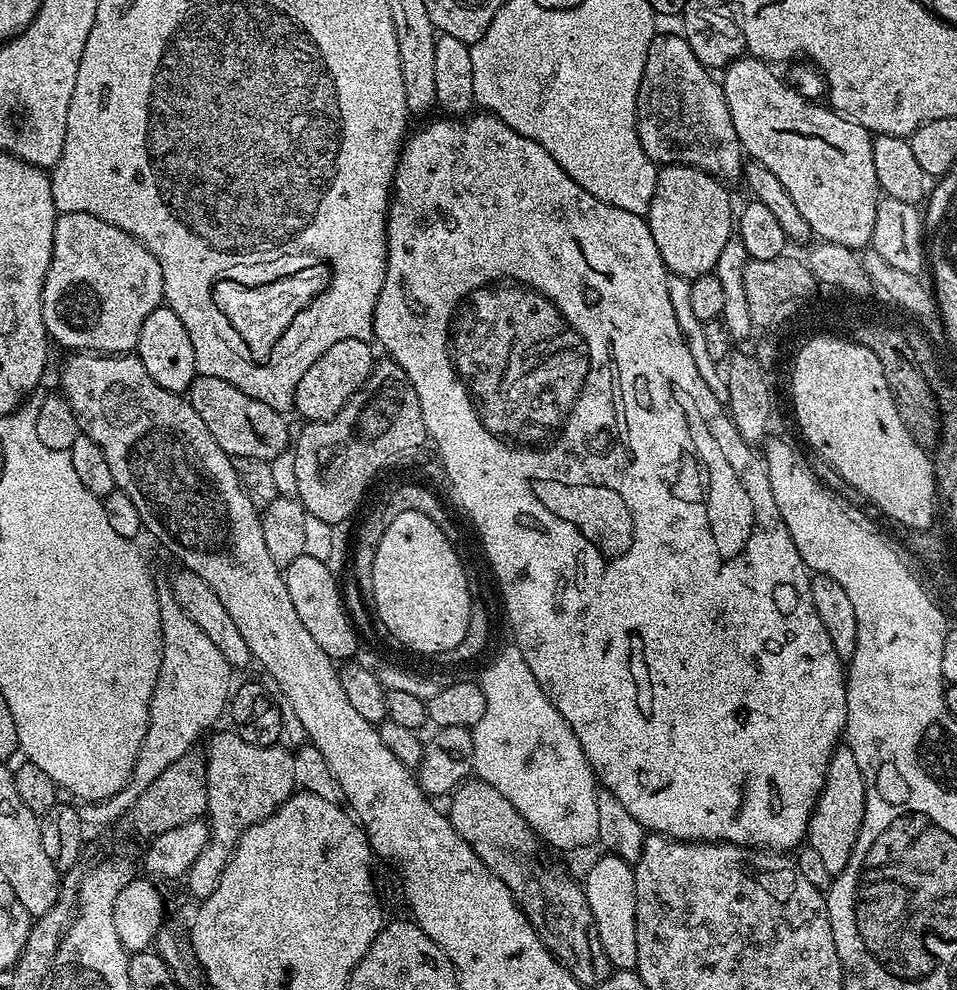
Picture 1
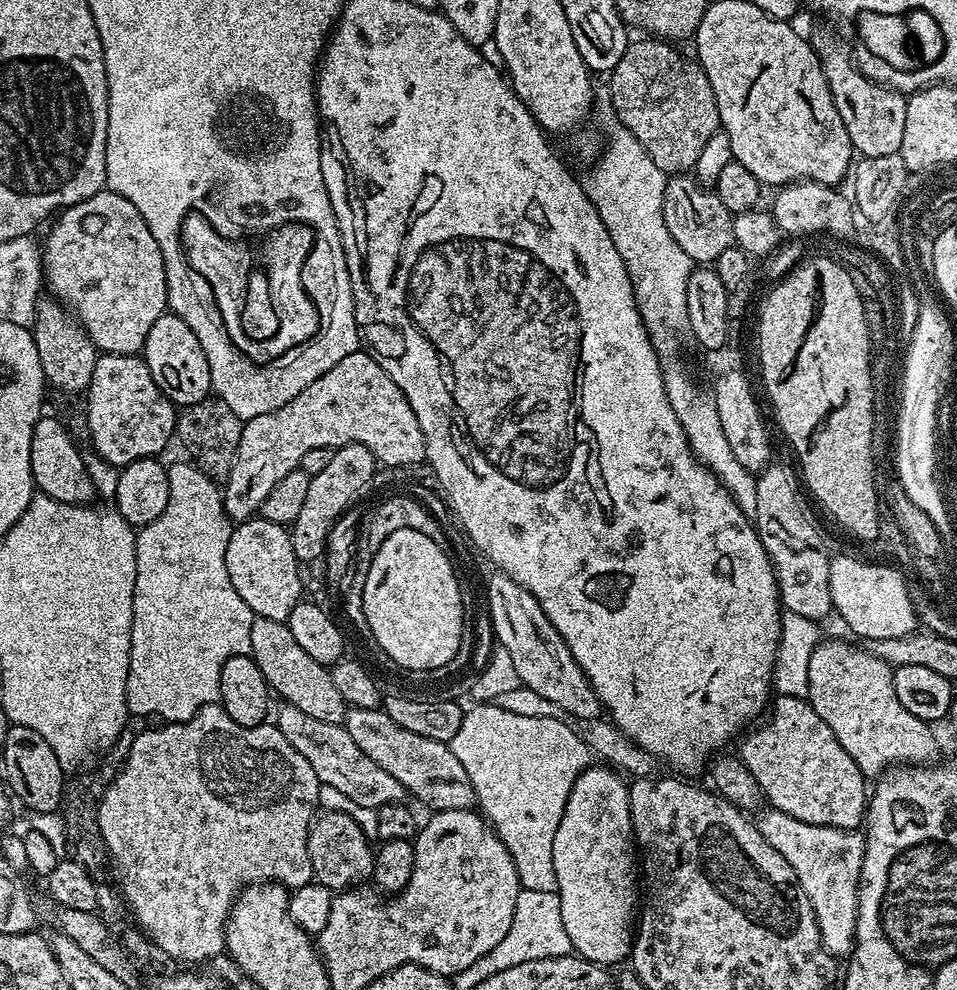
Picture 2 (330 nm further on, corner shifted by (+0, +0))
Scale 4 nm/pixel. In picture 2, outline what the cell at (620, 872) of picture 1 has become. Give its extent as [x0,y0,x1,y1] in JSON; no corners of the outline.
[554,766,642,966]

